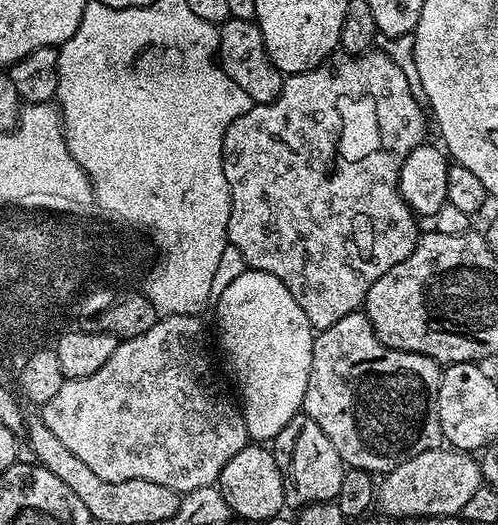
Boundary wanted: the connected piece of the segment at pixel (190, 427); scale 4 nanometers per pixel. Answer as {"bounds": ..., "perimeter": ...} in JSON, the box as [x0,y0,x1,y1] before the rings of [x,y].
{"bounds":[40,316,250,493],"perimeter":[[[163,316],[152,326],[152,330],[144,330],[131,340],[123,340],[118,345],[116,354],[96,370],[96,374],[88,374],[88,378],[76,378],[75,380],[63,379],[60,390],[56,390],[56,395],[48,403],[41,405],[40,418],[80,458],[80,462],[86,463],[99,478],[104,478],[108,482],[124,482],[132,478],[144,478],[148,482],[160,482],[160,486],[172,486],[172,490],[180,493],[188,493],[197,488],[209,488],[217,485],[220,474],[224,466],[228,466],[228,458],[240,454],[250,440],[248,430],[244,426],[244,418],[241,411],[236,407],[236,400],[222,389],[222,384],[218,381],[218,376],[214,373],[214,360],[210,357],[210,348],[205,344],[206,328],[202,325],[203,317],[197,316]]]}

